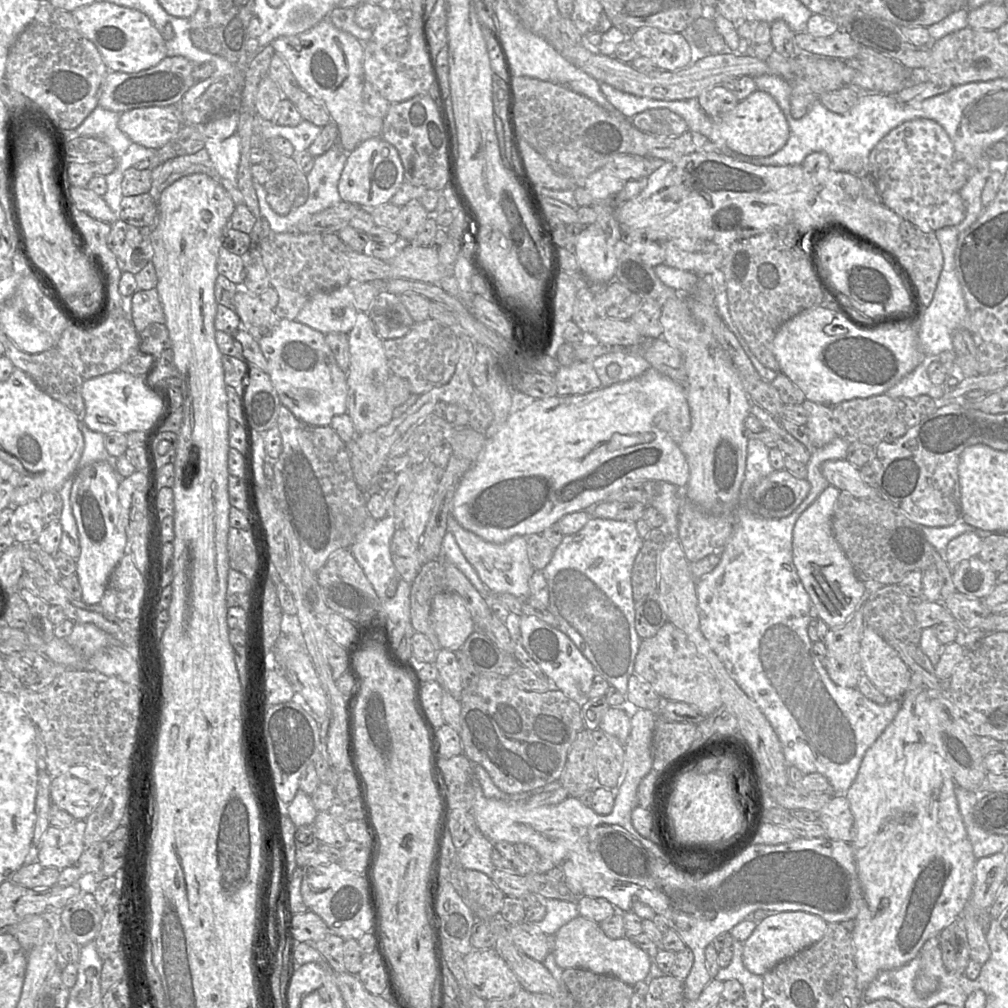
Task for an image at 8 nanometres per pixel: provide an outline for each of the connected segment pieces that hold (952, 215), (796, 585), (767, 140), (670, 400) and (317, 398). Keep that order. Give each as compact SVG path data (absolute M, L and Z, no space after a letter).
M918 118L903 122L892 129L881 141L875 146L869 155L869 175L874 179L881 202L888 208L894 210L898 215L908 220L924 232L935 232L943 227L959 224L965 218L965 203L959 192L948 191L942 186L942 176L944 171L949 167L956 158L954 145L945 131L945 129L936 121L926 118Z
M835 437L830 443L819 449L813 449L812 455L810 456L810 461L807 464L807 475L806 480L810 483L810 490L804 500L799 504L799 506L789 515L777 518L777 519L767 519L754 515L749 511L749 509L744 505L744 501L748 498L754 485L760 481L762 478L769 475L774 471L770 459L769 453L770 448L763 444L759 440L749 438L747 446L747 459L746 459L746 470L745 479L741 487L741 494L739 498L739 507L736 509L737 518L736 524L731 537L728 539L720 554L720 561L718 565L707 574L705 577L696 581L696 592L698 599L698 610L700 617L700 629L708 640L712 649L716 652L719 658L725 665L728 673L739 685L739 687L746 693L746 695L754 701L766 719L769 721L769 725L773 728L777 735L777 738L782 746L782 750L785 756L785 762L788 766L793 766L797 768L803 775L818 773L827 778L829 781L832 792L835 795L845 795L849 788L855 781L861 762L866 751L873 745L873 743L878 739L878 737L883 733L883 731L889 726L889 724L895 718L897 712L900 709L900 701L889 700L887 704L877 704L869 700L864 696L857 688L844 688L836 685L829 677L823 663L819 660L813 651L812 643L808 635L808 626L811 621L811 601L810 598L802 586L798 575L796 573L793 559L792 559L792 540L793 540L793 528L799 518L799 516L814 502L817 496L828 487L829 483L822 474L821 467L823 462L828 460L842 460L846 459L847 450L849 443L840 437Z
M755 91L723 118L712 120L726 148L748 157L771 156L782 149L789 139L790 129L785 114L775 99L763 91Z
M649 369L642 375L638 376L637 378L634 378L634 379L622 382L622 383L617 383L611 386L600 387L599 389L596 389L587 394L573 395L573 396L557 396L556 395L556 396L549 397L549 398L534 399L533 402L531 402L525 408L511 412L509 416L507 417L506 421L502 424L502 426L491 437L487 438L487 441L480 455L478 456L474 464L471 466L471 468L464 474L464 476L462 477L456 489L456 492L453 497L453 508L452 508L451 515L458 521L458 523L461 526L475 533L482 539L488 542L494 543L494 544L503 544L516 536L524 537L524 536L530 536L532 534L542 534L542 532L545 529L547 529L550 526L555 525L566 514L591 509L596 504L606 501L607 498L612 493L626 486L630 486L631 484L635 484L635 483L643 482L647 480L657 480L657 481L669 482L671 484L676 485L677 487L684 489L687 486L688 481L689 481L689 466L688 466L686 457L684 456L683 452L680 450L680 442L683 440L685 434L690 429L690 426L691 426L690 410L689 410L683 384L674 381L672 378L668 376L660 374L658 371L654 369Z
M280 319L268 334L257 340L267 361L267 374L279 396L282 406L299 420L311 426L330 426L334 416L347 412L347 373L338 366L325 341L325 334L296 320Z

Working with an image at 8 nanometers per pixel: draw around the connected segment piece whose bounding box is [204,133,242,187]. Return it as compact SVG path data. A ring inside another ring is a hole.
M237 133L225 140L206 138L204 146L218 173L235 187L241 160L241 148L242 139Z

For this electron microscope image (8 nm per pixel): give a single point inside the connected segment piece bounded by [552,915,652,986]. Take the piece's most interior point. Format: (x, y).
(580, 943)

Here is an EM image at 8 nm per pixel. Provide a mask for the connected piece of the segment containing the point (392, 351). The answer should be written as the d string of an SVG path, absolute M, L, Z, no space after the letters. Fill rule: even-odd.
M433 319L414 323L410 331L401 338L383 340L387 364L392 374L405 379L410 385L412 395L426 393L433 388L445 385L451 379L458 361L458 334Z

